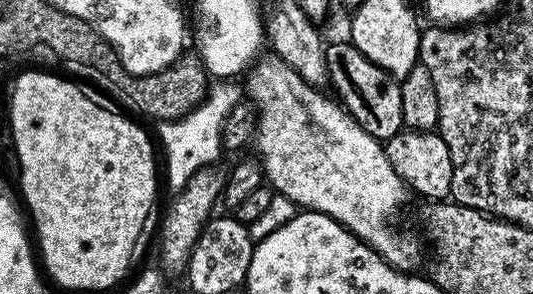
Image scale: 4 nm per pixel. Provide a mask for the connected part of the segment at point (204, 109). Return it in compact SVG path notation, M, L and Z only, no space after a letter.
M213 82L208 85L205 99L197 108L192 108L186 116L177 120L167 120L156 125L157 132L161 135L159 148L165 151L163 156L163 176L176 186L183 186L196 172L208 169L212 160L223 156L221 147L221 131L225 119L235 105L242 103L243 88L237 82Z

